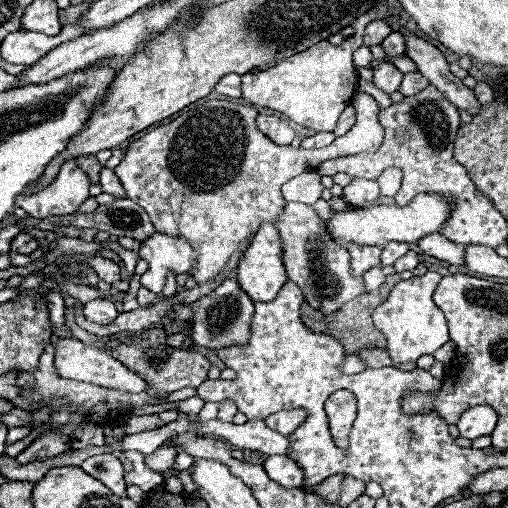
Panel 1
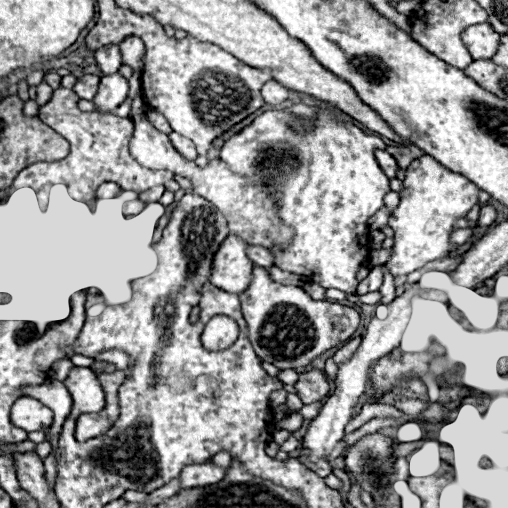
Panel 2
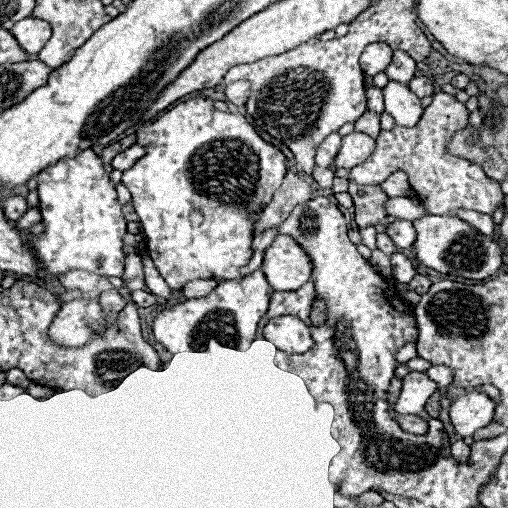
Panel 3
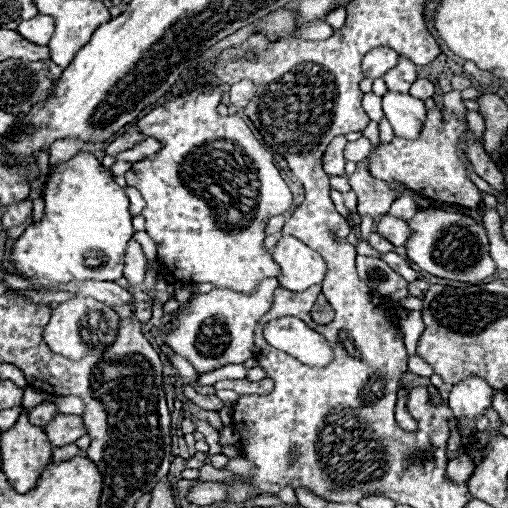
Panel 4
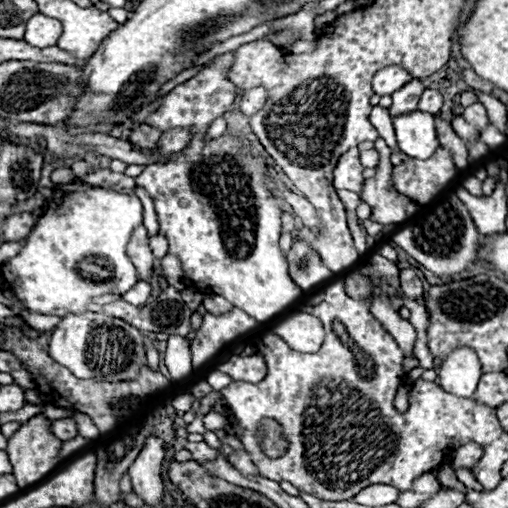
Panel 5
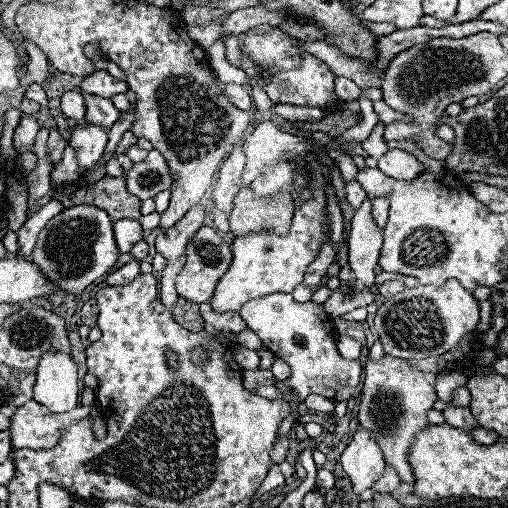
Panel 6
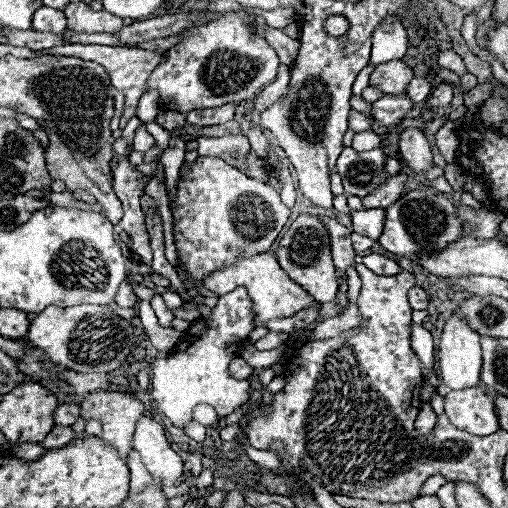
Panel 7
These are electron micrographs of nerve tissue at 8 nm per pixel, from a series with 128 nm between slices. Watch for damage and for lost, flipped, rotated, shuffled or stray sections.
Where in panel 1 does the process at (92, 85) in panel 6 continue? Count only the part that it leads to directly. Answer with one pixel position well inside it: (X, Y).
(374, 35)

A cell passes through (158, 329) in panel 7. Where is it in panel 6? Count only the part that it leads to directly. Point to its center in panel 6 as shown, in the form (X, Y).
(366, 239)

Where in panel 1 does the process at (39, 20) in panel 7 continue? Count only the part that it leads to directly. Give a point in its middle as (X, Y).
(19, 48)

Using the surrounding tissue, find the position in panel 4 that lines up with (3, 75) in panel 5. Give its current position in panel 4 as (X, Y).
(0, 71)

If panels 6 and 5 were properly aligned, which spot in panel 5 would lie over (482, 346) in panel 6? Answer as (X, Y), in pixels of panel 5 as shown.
(44, 379)

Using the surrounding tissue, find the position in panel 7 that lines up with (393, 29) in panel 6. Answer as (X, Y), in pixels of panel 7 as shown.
(95, 42)

